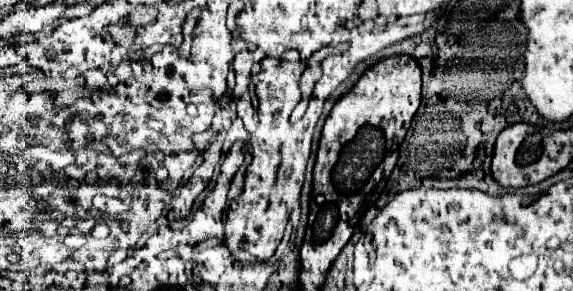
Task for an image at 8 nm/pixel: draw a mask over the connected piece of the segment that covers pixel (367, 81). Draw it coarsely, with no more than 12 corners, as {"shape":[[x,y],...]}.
{"shape":[[392,56],[334,104],[324,124],[316,180],[330,180],[362,128],[382,132],[384,162],[420,106],[420,66]]}

